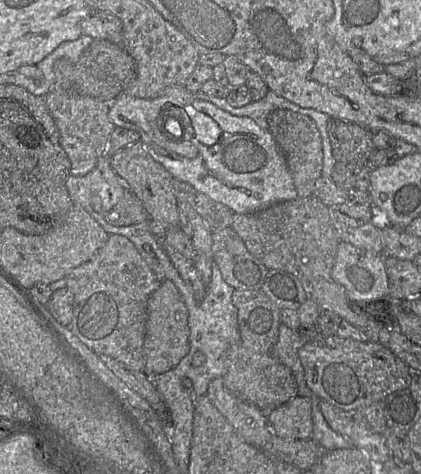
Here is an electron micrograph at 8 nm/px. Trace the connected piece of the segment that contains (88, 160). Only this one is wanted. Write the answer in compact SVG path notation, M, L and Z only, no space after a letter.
M61 136L60 145L70 160L70 175L84 176L95 168L99 156L90 145L73 136Z

